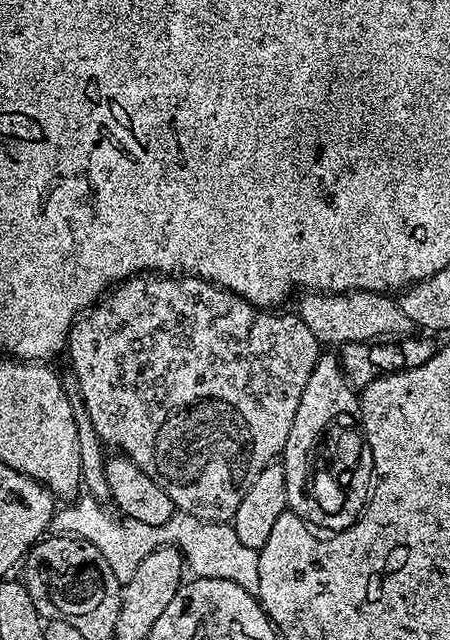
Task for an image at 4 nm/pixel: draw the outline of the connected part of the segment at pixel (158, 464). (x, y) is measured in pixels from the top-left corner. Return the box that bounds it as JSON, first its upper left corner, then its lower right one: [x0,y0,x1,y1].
[67,272,323,523]

